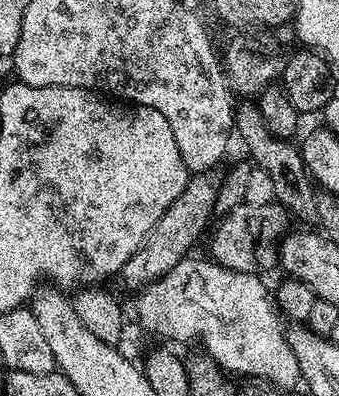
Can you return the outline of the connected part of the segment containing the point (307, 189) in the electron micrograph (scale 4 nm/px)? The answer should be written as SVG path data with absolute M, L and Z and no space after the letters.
M251 106L251 108L236 107L233 128L237 136L239 132L244 146L247 147L248 154L251 155L249 157L250 163L254 167L265 170L265 174L269 174L269 178L272 179L275 200L282 204L294 219L296 216L297 219L304 220L307 223L304 225L314 225L319 219L317 188L307 174L307 167L303 164L302 151L296 145L294 148L294 143L288 140L280 140L271 133L258 106Z

